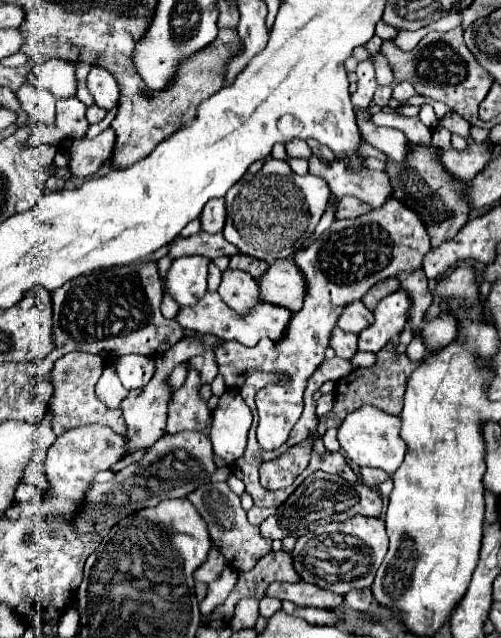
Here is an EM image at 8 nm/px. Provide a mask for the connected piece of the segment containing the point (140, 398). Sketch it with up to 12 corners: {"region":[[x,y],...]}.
{"region":[[171,349],[153,379],[121,401],[125,455],[165,435]]}

